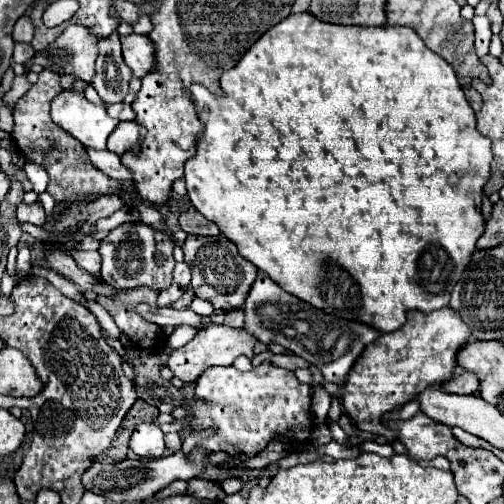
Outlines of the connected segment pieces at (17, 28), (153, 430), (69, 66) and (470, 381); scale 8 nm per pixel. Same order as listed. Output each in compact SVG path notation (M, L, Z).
M24 15L18 19L14 25L12 37L15 42L31 43L34 37L34 27L28 16Z
M155 423L137 425L131 435L131 451L143 459L163 457L163 453L165 453L163 431Z
M69 25L41 55L35 55L35 61L53 73L71 73L77 79L91 83L99 41L101 37L93 35L89 27Z
M463 371L461 375L457 375L457 377L449 379L449 381L445 381L445 383L441 385L441 389L443 389L445 393L455 393L455 395L471 395L471 393L475 393L475 391L479 389L479 383L477 383L477 377L475 377L473 373Z

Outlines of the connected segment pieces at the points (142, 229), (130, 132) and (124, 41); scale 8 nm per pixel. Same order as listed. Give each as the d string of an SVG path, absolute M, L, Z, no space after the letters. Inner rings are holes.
M123 223L115 227L99 247L99 253L103 257L101 279L121 291L139 287L163 291L171 285L171 273L175 267L173 247L175 243L163 231L155 231L151 227L145 227L143 223Z
M135 121L119 123L117 129L113 131L113 135L109 137L107 149L117 155L123 155L125 151L129 151L137 143L137 137L139 137L139 125Z
M137 33L121 37L121 47L123 47L123 59L137 79L145 77L155 69L155 47L149 37Z

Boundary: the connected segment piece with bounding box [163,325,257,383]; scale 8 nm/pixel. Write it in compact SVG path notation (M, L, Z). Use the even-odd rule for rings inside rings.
M211 325L207 329L201 329L197 331L195 339L189 341L187 345L179 347L179 349L171 349L169 345L163 347L163 351L167 353L167 367L173 371L175 377L179 377L183 383L193 383L197 381L209 367L215 367L215 365L221 365L221 367L227 367L227 365L233 365L233 361L239 357L239 355L247 355L247 357L253 357L253 347L255 347L255 339L253 335L245 335L245 329L231 329L227 325Z

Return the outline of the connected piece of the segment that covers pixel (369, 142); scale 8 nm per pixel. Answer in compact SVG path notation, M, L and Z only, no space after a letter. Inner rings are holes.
M301 13L289 15L277 23L277 27L271 27L261 35L237 67L221 75L221 91L223 95L219 97L199 83L193 83L191 87L191 97L205 129L199 135L197 155L185 163L185 183L193 207L213 221L221 233L237 245L247 261L301 301L341 319L365 323L381 333L399 329L405 323L407 311L431 313L449 305L451 291L471 263L475 243L485 231L481 199L483 185L491 175L489 165L493 153L491 139L477 131L475 113L457 83L453 67L449 67L445 59L429 51L409 27L337 27L313 19L309 13Z

